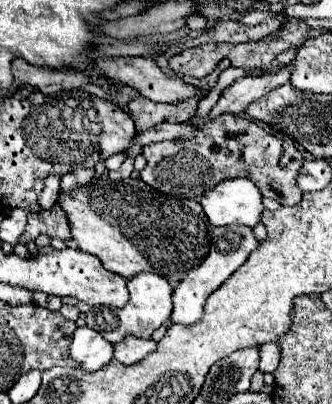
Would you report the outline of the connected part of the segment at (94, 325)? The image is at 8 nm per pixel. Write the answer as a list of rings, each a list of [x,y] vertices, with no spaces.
[[[138,274],[138,278],[128,280],[128,292],[130,302],[124,308],[96,306],[86,314],[86,326],[102,334],[112,344],[122,342],[126,336],[150,338],[152,332],[166,324],[172,314],[172,286],[166,282],[166,278],[158,274]]]

